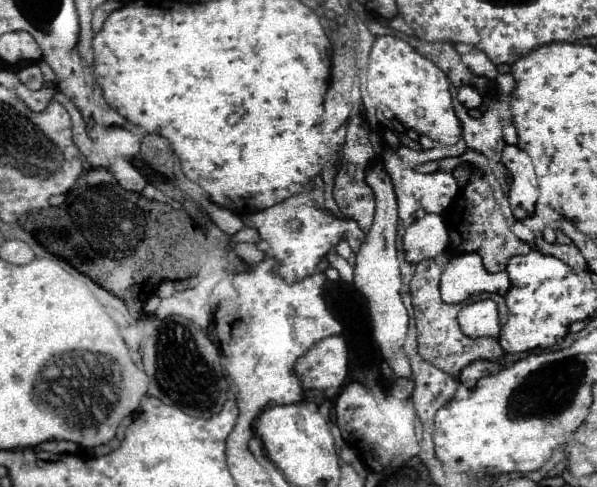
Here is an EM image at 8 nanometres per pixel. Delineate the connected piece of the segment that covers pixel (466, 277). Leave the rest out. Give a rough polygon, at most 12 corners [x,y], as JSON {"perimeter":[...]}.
{"perimeter":[[478,254],[442,260],[440,294],[460,304],[478,292],[506,296],[506,272],[490,274]]}

